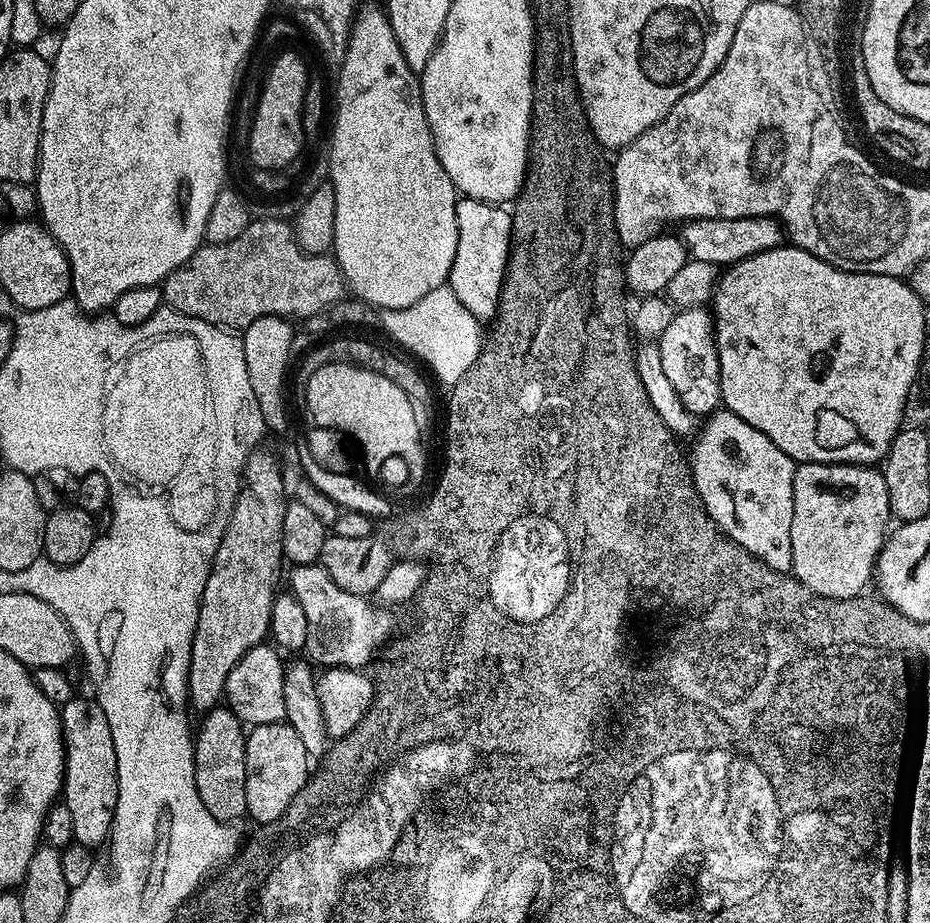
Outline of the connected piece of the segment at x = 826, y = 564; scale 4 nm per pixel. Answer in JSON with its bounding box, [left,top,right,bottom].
[790,462,890,598]

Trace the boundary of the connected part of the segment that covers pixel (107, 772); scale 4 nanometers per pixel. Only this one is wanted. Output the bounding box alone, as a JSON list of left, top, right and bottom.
[60,698,116,848]

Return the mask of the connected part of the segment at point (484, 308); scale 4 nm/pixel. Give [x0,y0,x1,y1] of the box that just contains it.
[447,198,512,322]

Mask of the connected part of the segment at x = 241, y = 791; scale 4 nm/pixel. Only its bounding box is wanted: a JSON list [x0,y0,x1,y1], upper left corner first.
[194,706,247,822]

